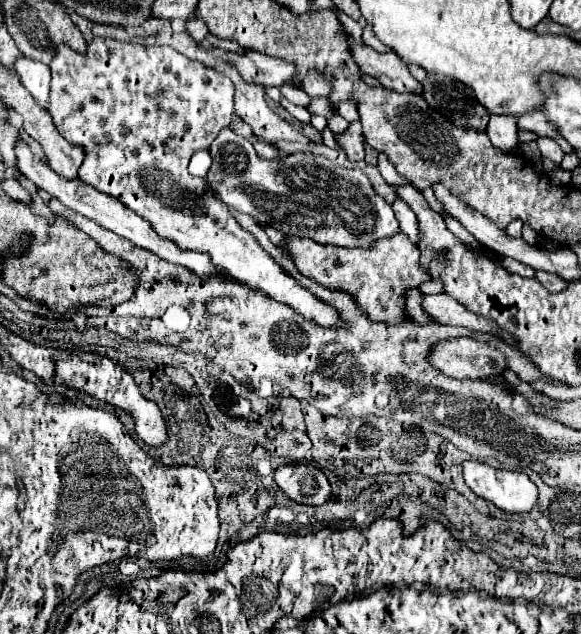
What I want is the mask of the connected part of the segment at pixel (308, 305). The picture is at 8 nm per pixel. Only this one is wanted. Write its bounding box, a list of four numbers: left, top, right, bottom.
[50,37,346,327]

